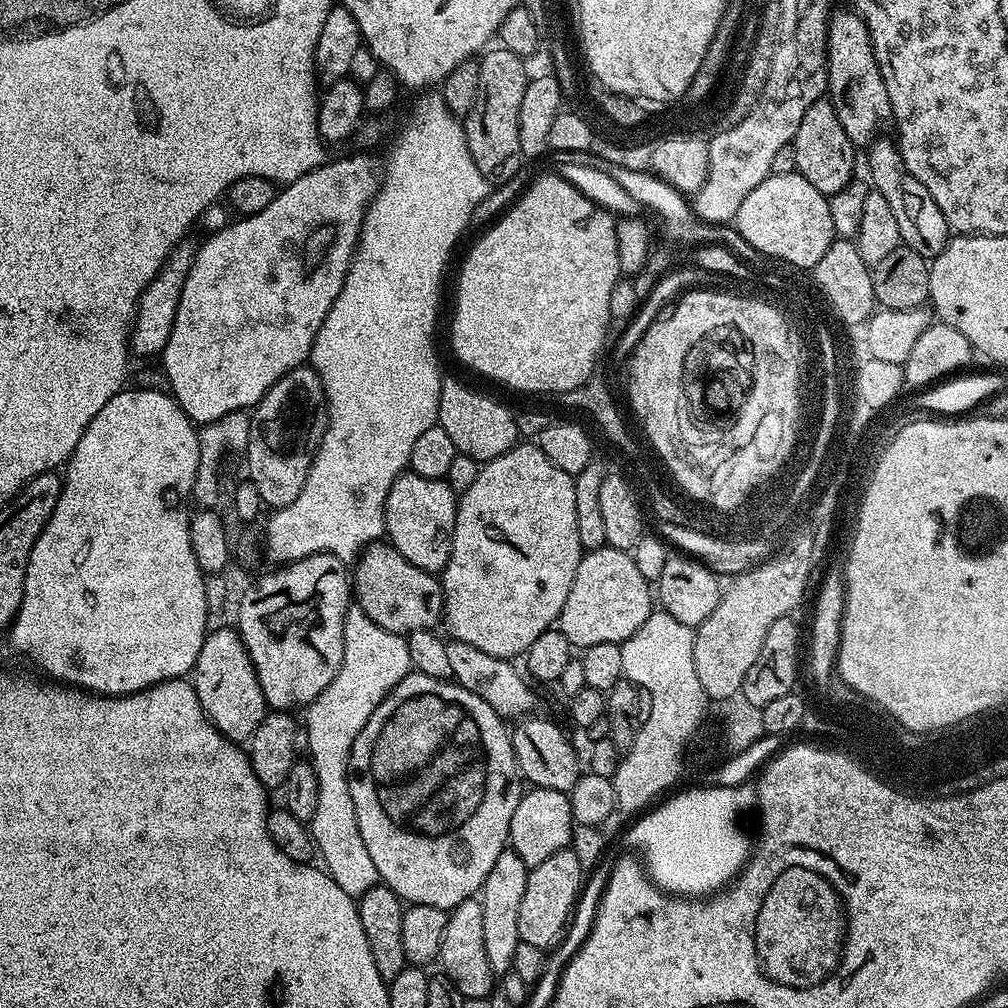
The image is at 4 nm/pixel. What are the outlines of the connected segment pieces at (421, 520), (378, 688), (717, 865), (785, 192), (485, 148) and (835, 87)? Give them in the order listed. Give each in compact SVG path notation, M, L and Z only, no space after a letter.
M405 471L394 482L394 486L390 486L390 494L384 503L384 530L387 543L394 545L398 554L402 554L402 558L406 558L406 562L433 574L443 573L452 549L457 503L457 493L452 491L447 479L422 478L416 472Z
M350 610L344 619L344 653L338 674L314 698L312 704L307 705L308 712L308 752L310 763L318 778L318 810L312 816L310 821L310 831L312 838L316 842L319 859L322 861L322 867L328 873L346 894L353 898L365 896L371 888L377 887L380 875L378 870L374 870L374 862L370 859L370 854L366 850L366 842L362 842L362 834L358 830L358 818L354 814L354 798L350 798L350 782L348 781L348 763L350 762L350 750L354 746L354 738L362 734L362 726L370 722L370 714L388 697L388 691L402 678L406 678L408 673L413 671L410 662L410 650L405 637L395 636L390 630L382 630L366 614L359 610Z
M748 782L732 787L705 787L688 788L677 796L669 795L665 804L657 803L651 810L645 811L639 817L641 820L628 832L628 840L637 848L635 851L642 857L646 871L652 877L652 883L665 893L685 898L700 898L705 894L715 893L723 889L748 862L750 840L748 844L743 830L740 829L740 815L748 807L753 807L755 787Z
M797 171L790 174L767 176L761 184L754 186L754 190L750 190L750 194L746 194L742 206L738 206L734 227L750 246L761 251L762 254L784 260L801 270L815 268L818 258L822 258L822 254L826 254L826 250L836 236L834 222L830 218L828 197L822 195L818 190L814 190L814 186L810 186L810 182L806 182L806 178Z
M499 46L493 48L493 52L485 51L479 57L478 94L468 113L462 117L462 123L466 146L470 146L470 158L474 158L474 166L478 166L478 170L490 182L503 182L522 168L518 110L522 110L522 94L526 94L529 73L521 57Z
M848 6L841 12L833 11L826 25L826 96L838 114L838 122L842 122L842 130L846 130L846 138L857 146L870 144L880 120L887 121L892 115L868 24Z

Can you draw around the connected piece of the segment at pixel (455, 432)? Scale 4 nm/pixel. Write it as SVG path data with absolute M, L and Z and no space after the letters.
M445 379L441 383L436 418L438 427L450 434L457 453L474 458L477 462L487 462L506 454L518 440L514 412L456 380Z

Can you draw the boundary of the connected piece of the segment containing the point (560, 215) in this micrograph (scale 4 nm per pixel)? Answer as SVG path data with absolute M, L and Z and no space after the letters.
M559 173L540 176L524 188L522 195L491 225L492 229L473 246L460 268L460 281L456 284L456 313L452 316L452 348L464 364L476 372L509 384L520 392L556 392L563 394L582 386L597 371L596 359L605 351L605 336L612 322L612 292L620 279L620 255L616 238L616 223L613 213L598 207L576 187L571 186Z

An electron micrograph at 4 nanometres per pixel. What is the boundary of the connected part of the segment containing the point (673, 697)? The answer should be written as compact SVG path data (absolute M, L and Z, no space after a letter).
M654 610L646 618L646 622L638 626L636 633L620 645L625 677L633 680L637 687L647 685L655 700L651 720L648 720L647 728L641 732L636 748L630 746L626 749L618 770L612 775L616 806L621 813L639 813L647 809L657 799L655 796L659 792L667 793L667 788L685 771L686 767L680 762L681 749L706 711L702 682L698 682L698 670L692 668L693 630L690 626L678 622L678 618L674 618L670 613Z

